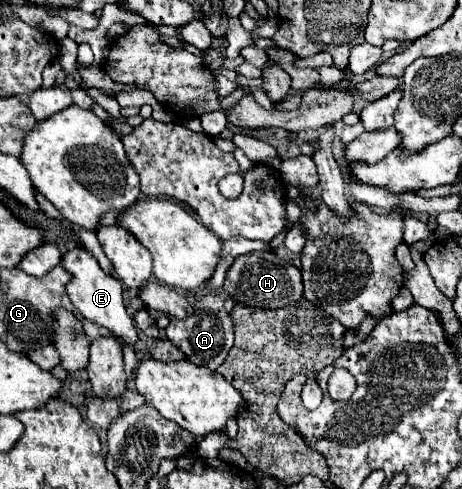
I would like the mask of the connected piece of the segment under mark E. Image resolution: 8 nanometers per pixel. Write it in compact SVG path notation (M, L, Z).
M72 249L62 257L62 267L72 273L72 281L68 283L66 291L70 295L72 305L82 313L84 319L102 325L106 329L112 331L112 335L116 337L116 341L126 347L126 345L136 345L138 343L138 333L134 327L134 321L130 319L130 315L126 313L126 307L122 303L122 285L114 275L108 275L102 271L102 267L98 265L96 257L90 255L86 249Z

